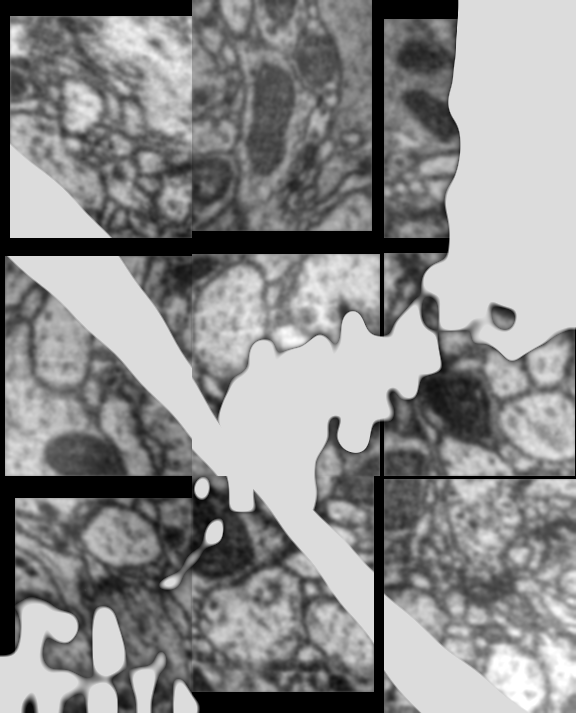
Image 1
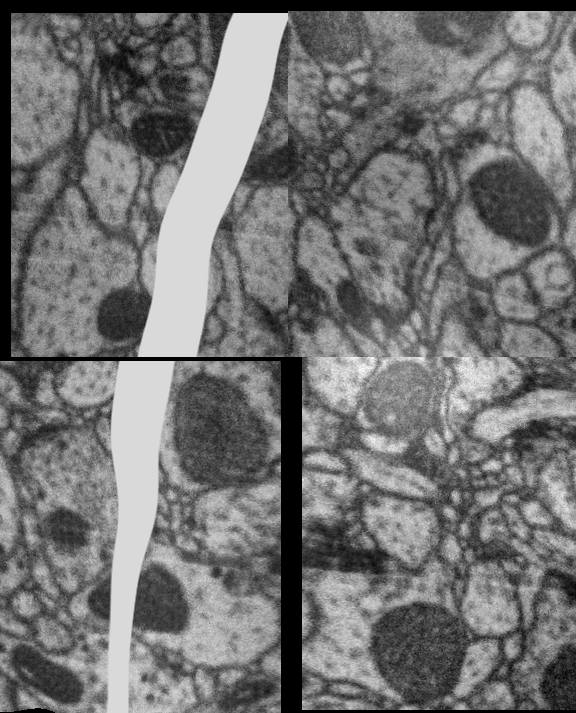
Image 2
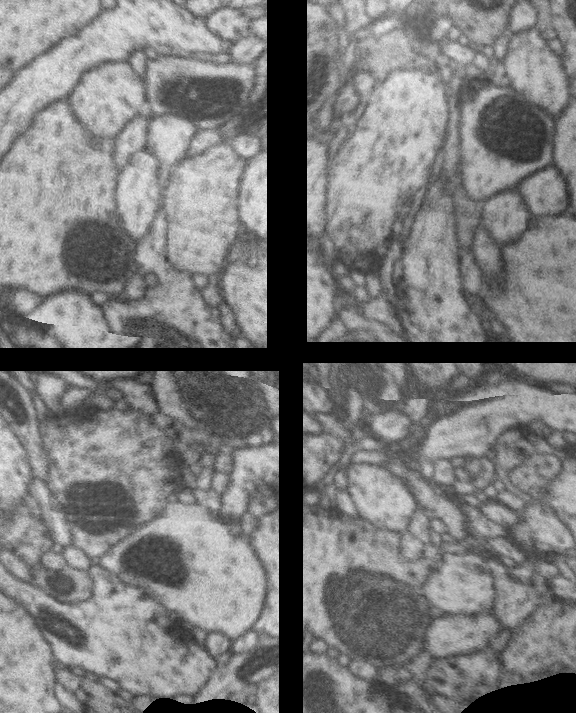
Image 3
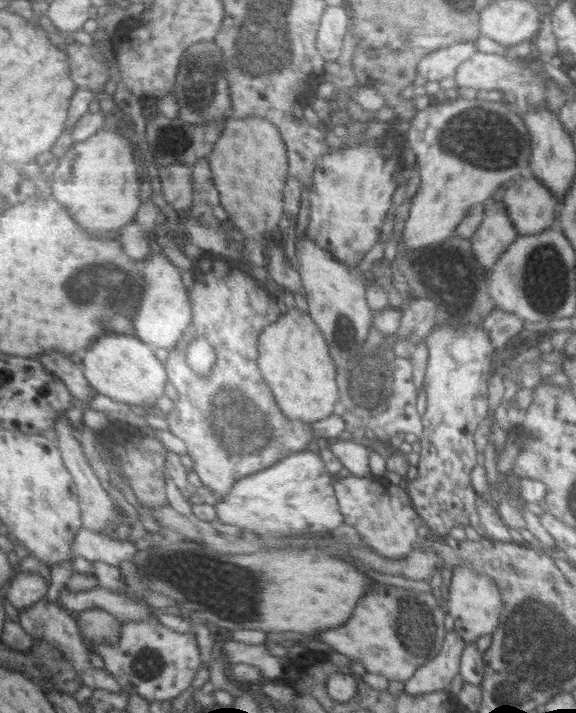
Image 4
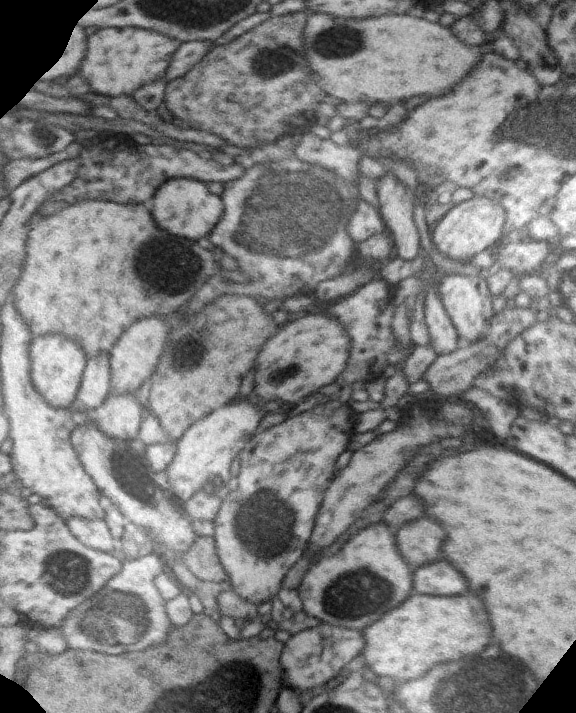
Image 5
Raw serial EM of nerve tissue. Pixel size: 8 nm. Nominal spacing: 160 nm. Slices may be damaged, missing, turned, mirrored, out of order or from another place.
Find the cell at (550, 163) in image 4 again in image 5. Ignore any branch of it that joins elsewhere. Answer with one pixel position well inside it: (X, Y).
(311, 658)

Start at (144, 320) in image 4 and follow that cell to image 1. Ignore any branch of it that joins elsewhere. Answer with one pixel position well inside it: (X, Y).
(118, 418)

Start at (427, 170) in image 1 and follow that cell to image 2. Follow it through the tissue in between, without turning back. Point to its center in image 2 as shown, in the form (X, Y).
(504, 73)

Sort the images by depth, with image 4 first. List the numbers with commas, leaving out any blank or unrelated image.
4, 1, 2, 3, 5

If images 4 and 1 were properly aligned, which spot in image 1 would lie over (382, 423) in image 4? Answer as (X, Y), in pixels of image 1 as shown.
(402, 535)

